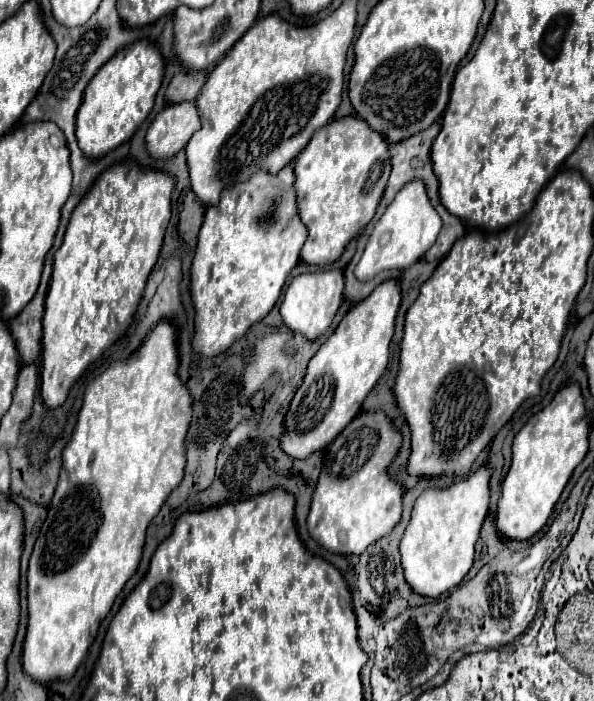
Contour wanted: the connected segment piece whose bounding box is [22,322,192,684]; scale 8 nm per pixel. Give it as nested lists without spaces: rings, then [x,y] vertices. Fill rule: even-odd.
[[[158,322],[156,328],[148,334],[144,344],[138,348],[136,354],[132,354],[124,362],[114,362],[110,364],[98,378],[94,378],[84,396],[82,410],[78,414],[78,424],[74,428],[72,438],[68,440],[64,448],[64,468],[60,472],[60,482],[56,488],[56,494],[50,502],[46,522],[42,524],[40,536],[34,544],[34,552],[30,556],[30,570],[28,570],[28,628],[26,628],[26,638],[22,646],[22,668],[24,672],[38,684],[50,684],[56,680],[68,680],[74,676],[76,668],[84,660],[84,656],[90,650],[90,644],[94,642],[98,628],[102,620],[108,616],[116,596],[124,588],[124,584],[130,580],[130,576],[136,572],[140,556],[142,556],[142,546],[144,546],[144,536],[150,520],[158,514],[160,506],[164,504],[166,496],[182,482],[184,476],[184,464],[186,464],[186,452],[184,452],[184,438],[186,438],[186,428],[190,426],[190,392],[188,388],[180,382],[178,378],[178,350],[176,350],[176,330],[168,322]]]

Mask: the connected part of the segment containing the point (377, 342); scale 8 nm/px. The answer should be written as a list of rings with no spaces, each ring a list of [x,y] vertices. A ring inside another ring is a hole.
[[[382,282],[366,300],[358,302],[342,318],[334,334],[320,346],[308,364],[306,376],[296,390],[284,420],[286,432],[280,438],[280,446],[288,456],[302,460],[326,448],[360,412],[364,398],[386,370],[400,300],[402,296],[398,282]]]

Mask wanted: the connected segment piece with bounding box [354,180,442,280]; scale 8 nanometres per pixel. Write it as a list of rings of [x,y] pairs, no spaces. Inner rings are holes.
[[[414,180],[414,184],[406,184],[406,188],[398,192],[398,196],[386,208],[384,216],[374,226],[366,242],[366,250],[354,270],[356,278],[372,280],[382,270],[406,270],[408,266],[418,262],[424,256],[424,252],[436,242],[440,228],[442,228],[442,220],[438,212],[432,208],[426,196],[426,188],[422,188],[418,180]]]

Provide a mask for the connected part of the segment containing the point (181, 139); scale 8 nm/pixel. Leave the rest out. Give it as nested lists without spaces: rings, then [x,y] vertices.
[[[194,102],[168,104],[150,124],[146,134],[146,150],[152,158],[176,156],[198,130],[200,116]]]

